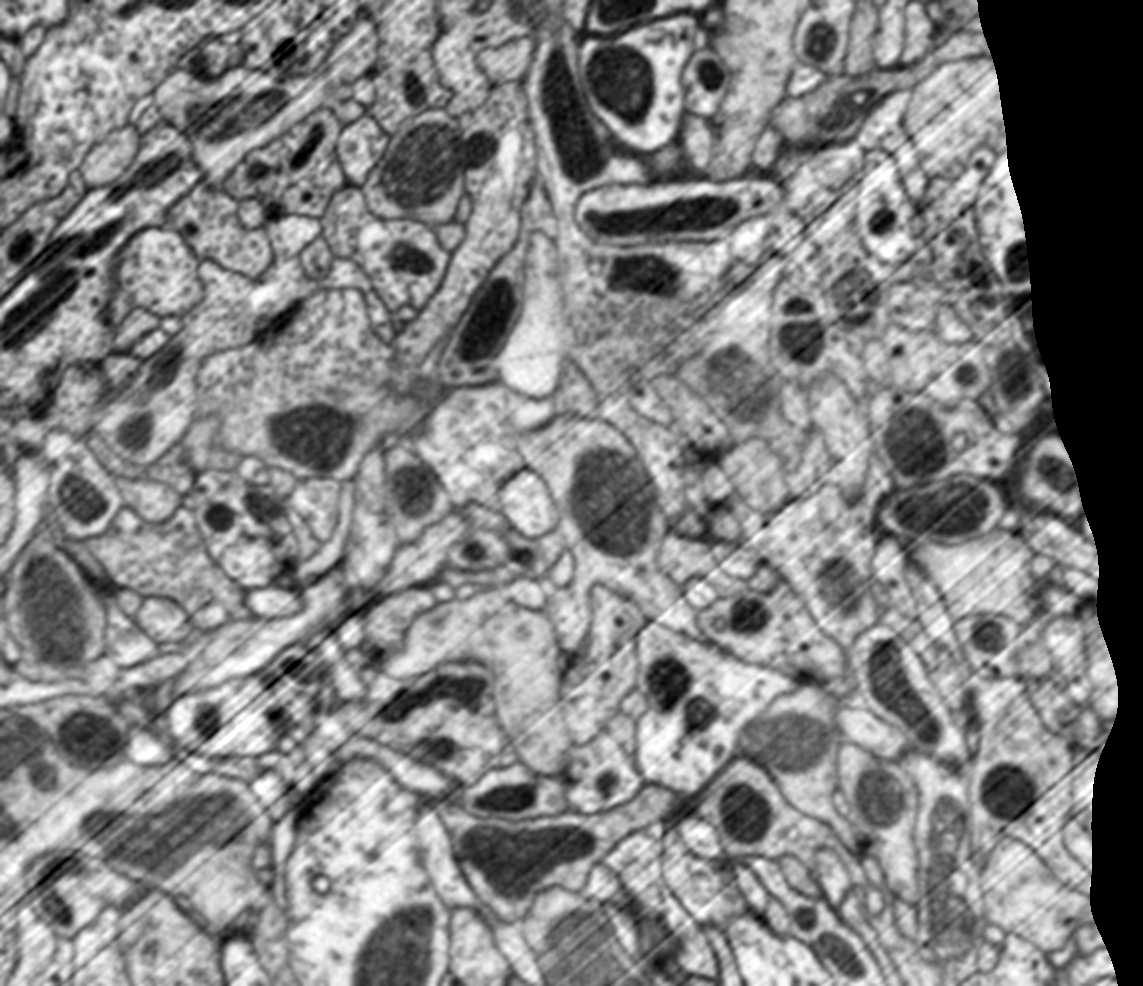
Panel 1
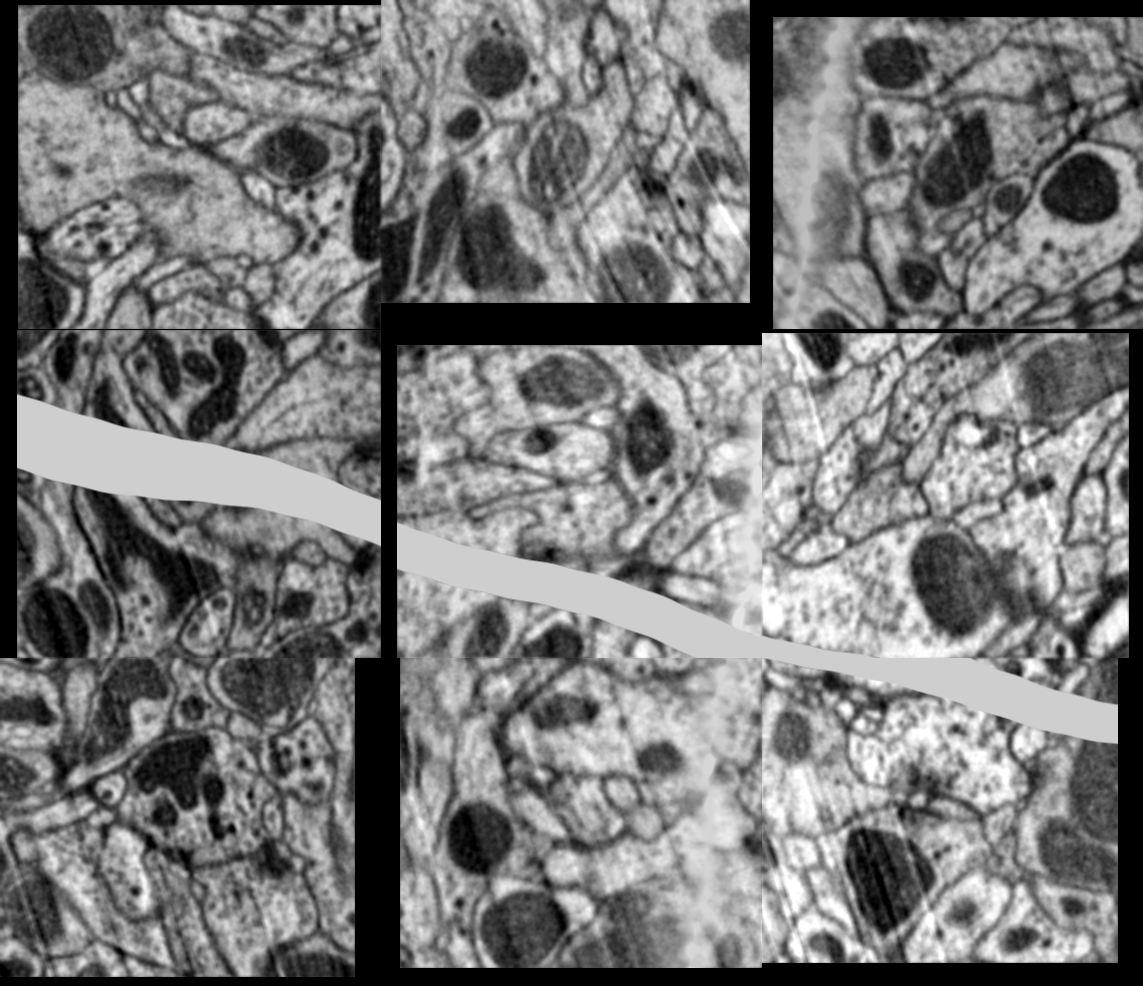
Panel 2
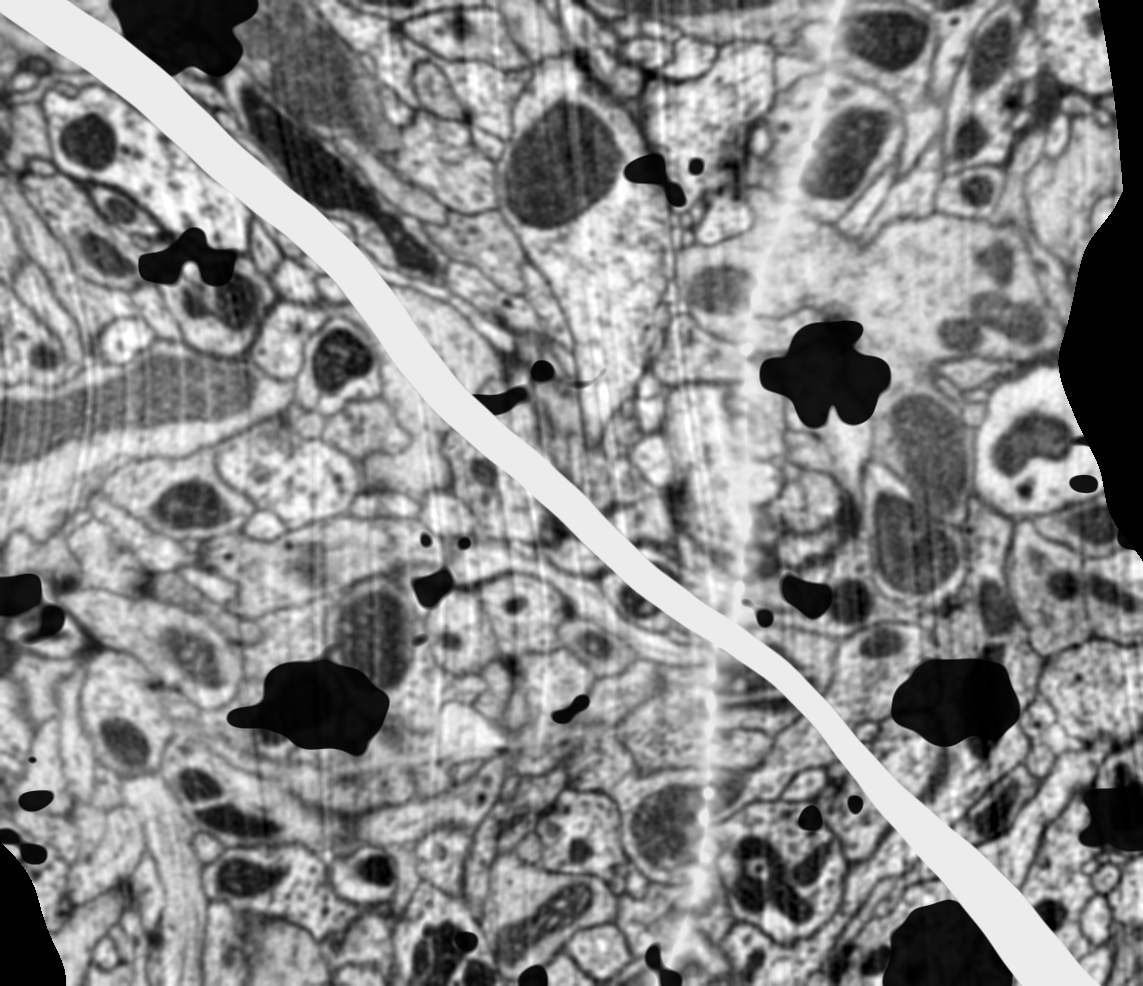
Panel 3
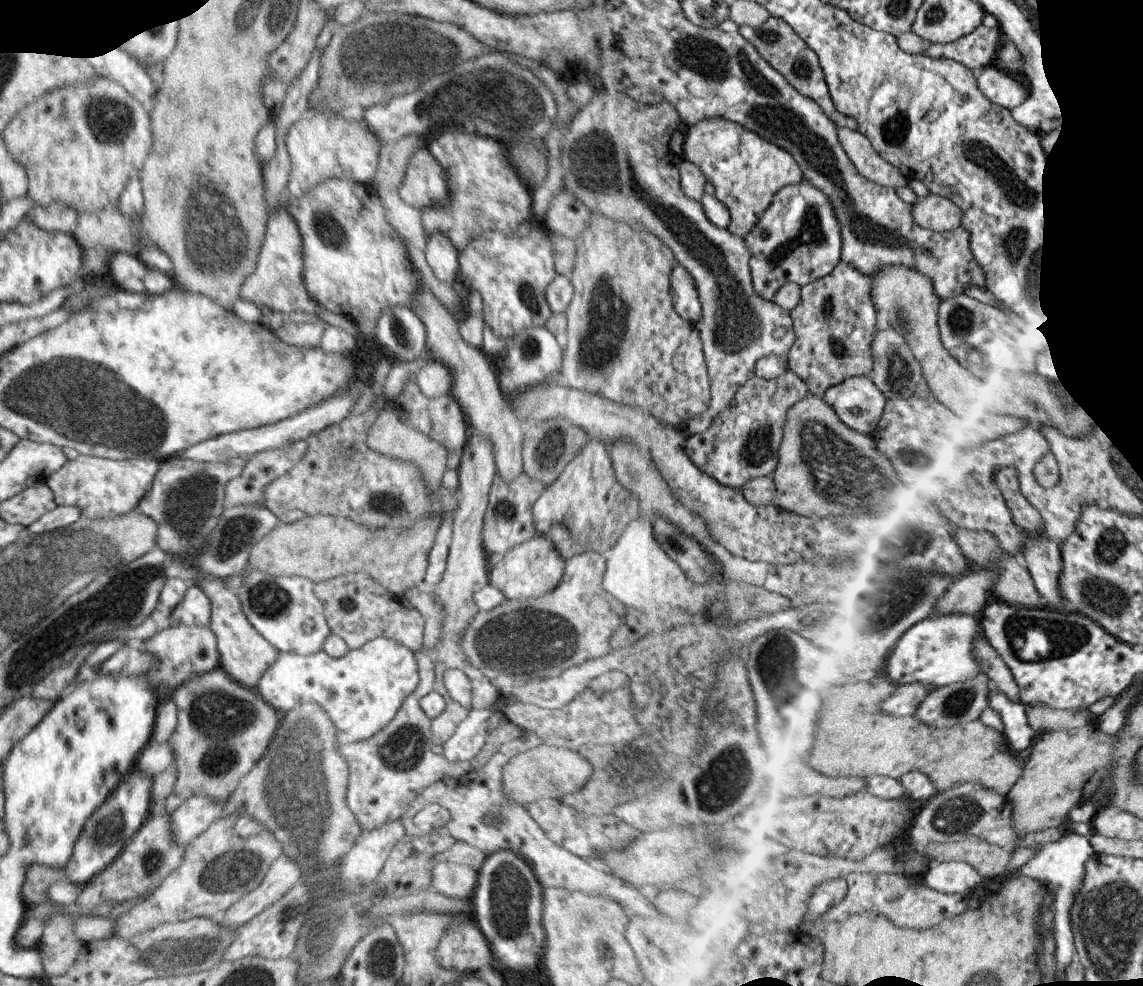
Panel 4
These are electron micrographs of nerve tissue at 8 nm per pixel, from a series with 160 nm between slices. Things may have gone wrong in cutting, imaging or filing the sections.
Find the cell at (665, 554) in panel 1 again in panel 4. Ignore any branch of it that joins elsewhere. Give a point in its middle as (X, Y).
(464, 572)

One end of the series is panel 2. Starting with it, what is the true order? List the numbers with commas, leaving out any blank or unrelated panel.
2, 3, 4, 1

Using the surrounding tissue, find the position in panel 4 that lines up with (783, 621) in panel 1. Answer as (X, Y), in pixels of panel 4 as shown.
(402, 768)

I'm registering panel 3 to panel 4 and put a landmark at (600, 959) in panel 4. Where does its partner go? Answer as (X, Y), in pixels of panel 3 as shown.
(2, 715)

